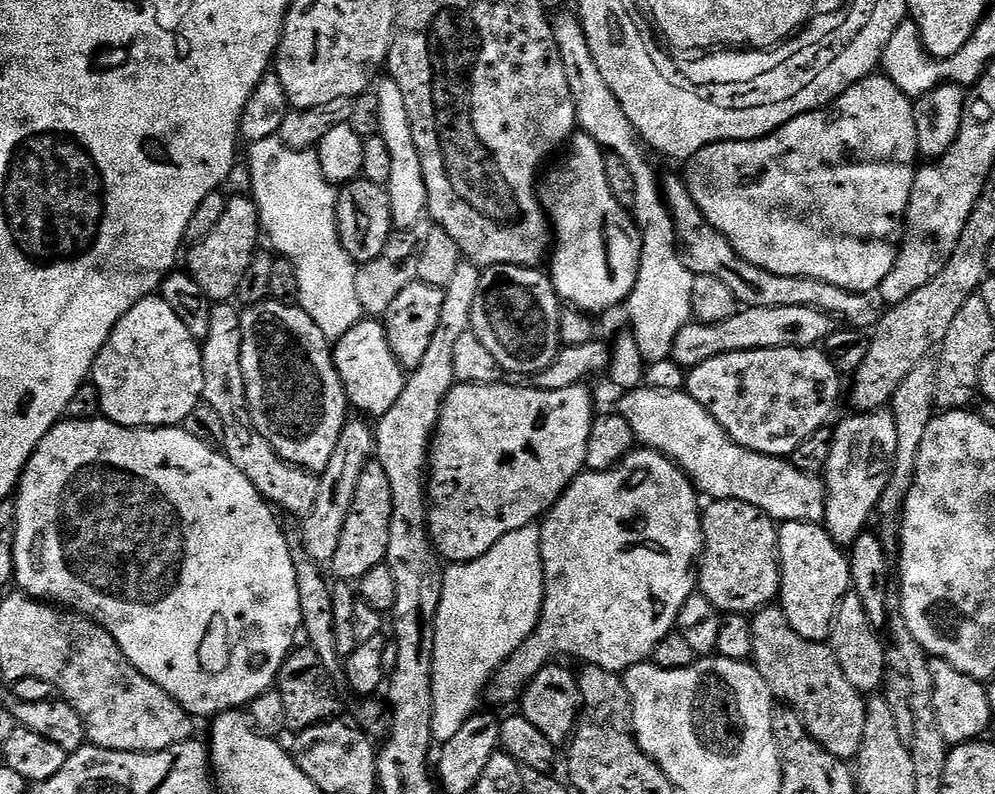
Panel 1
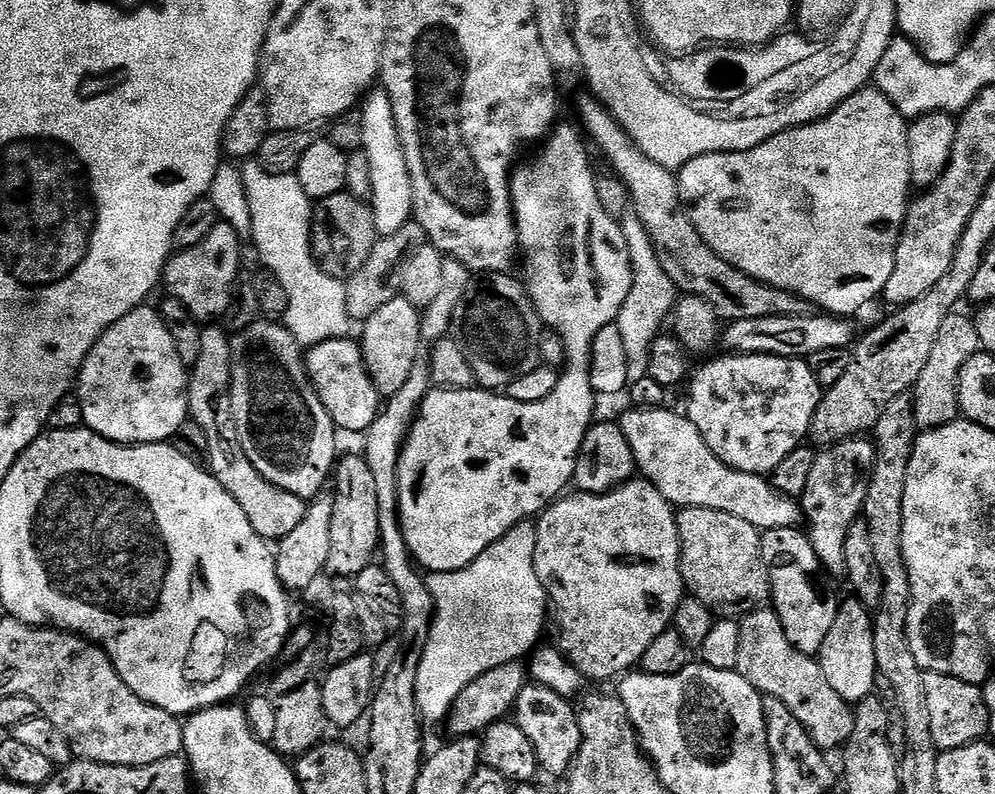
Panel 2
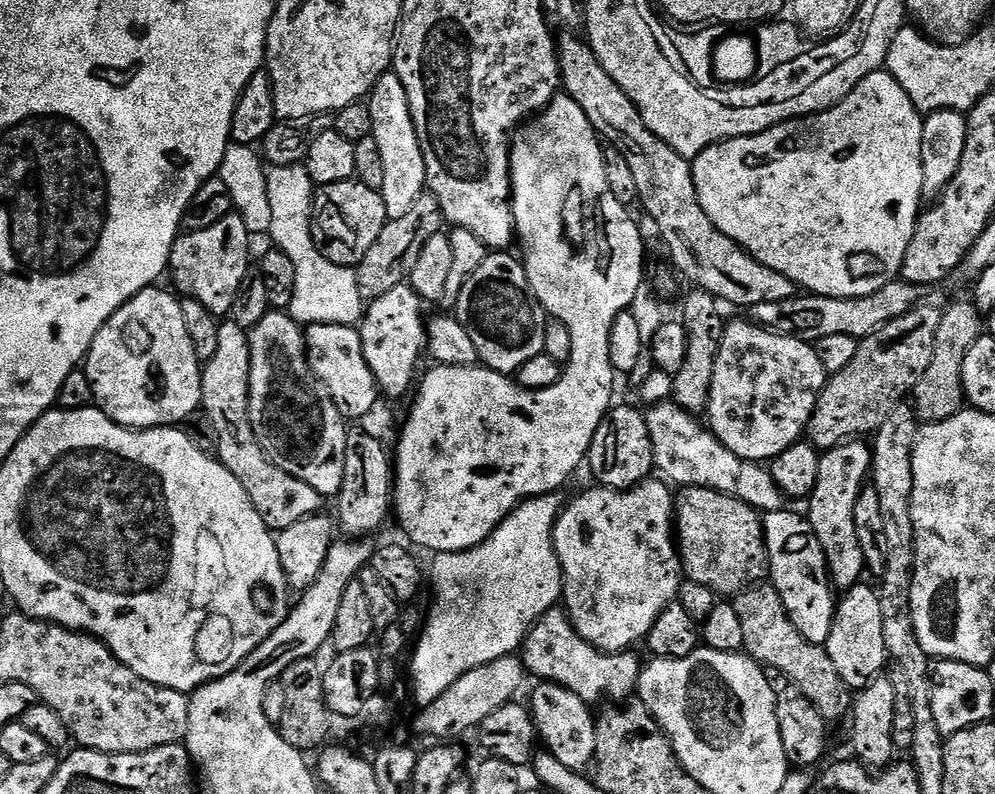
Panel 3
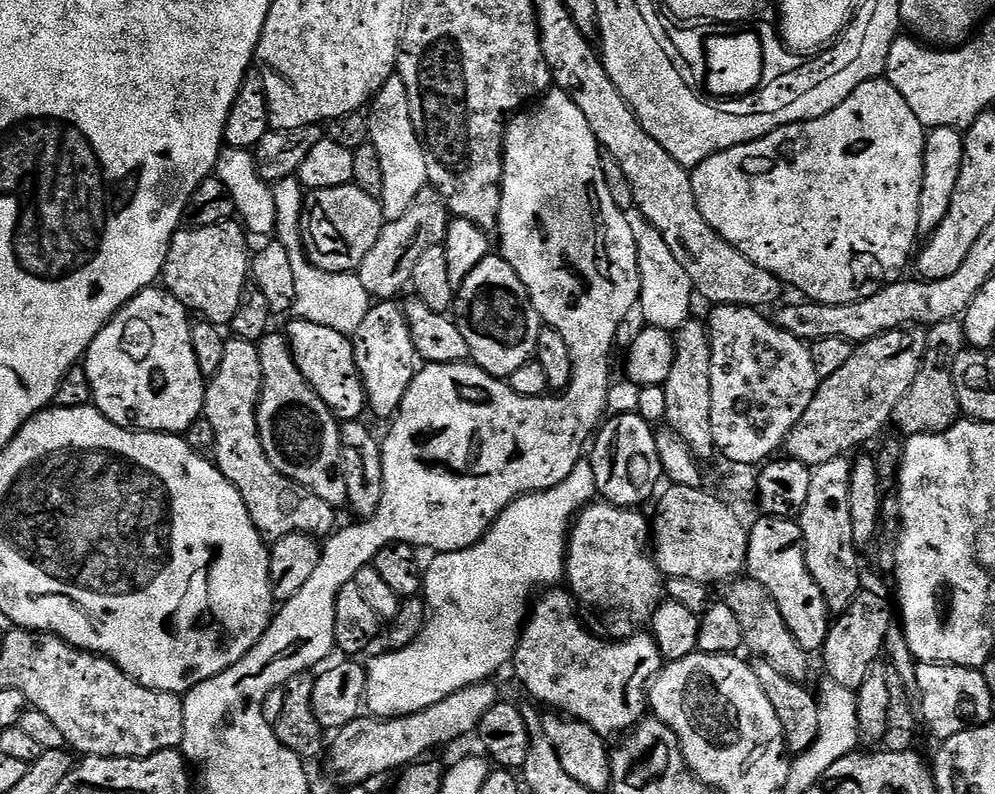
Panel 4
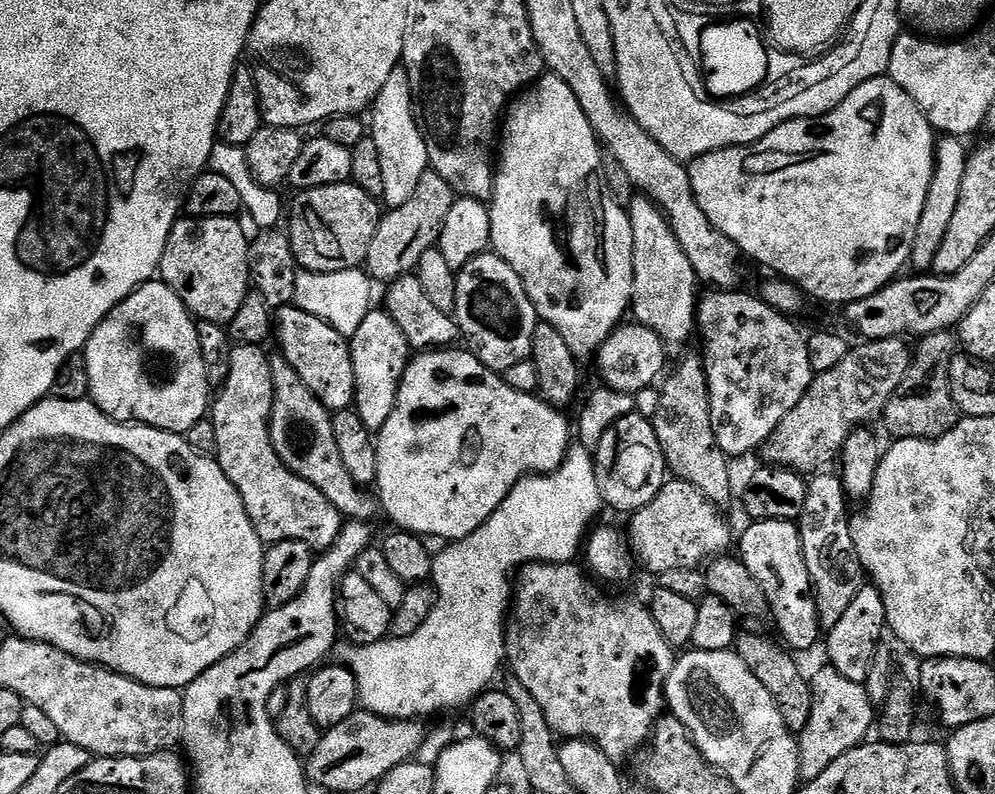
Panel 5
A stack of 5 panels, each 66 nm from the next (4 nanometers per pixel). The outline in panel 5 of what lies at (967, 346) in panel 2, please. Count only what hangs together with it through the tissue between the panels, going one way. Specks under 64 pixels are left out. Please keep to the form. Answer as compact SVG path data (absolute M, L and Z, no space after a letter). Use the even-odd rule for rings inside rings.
M951 331L935 332L923 337L915 345L912 365L902 380L902 386L890 398L884 408L882 425L889 432L889 437L897 440L918 438L919 440L936 440L944 436L962 418L956 407L950 390L950 362L958 354L958 340Z

